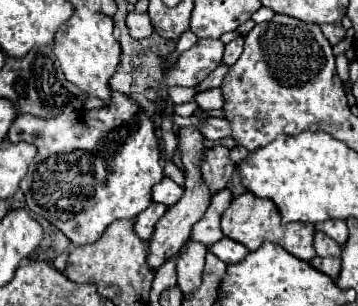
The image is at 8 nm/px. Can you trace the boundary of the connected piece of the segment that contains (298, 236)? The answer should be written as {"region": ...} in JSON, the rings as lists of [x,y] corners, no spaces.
{"region":[[[248,192],[236,196],[232,200],[230,208],[222,214],[222,232],[224,232],[224,236],[228,236],[232,240],[242,242],[248,250],[258,250],[260,244],[274,242],[274,244],[282,246],[284,250],[288,250],[292,256],[296,256],[300,260],[306,260],[306,262],[310,260],[310,264],[314,268],[318,268],[320,272],[324,272],[332,278],[338,278],[338,274],[340,274],[340,264],[342,264],[340,258],[318,258],[316,256],[316,250],[314,250],[314,232],[316,232],[316,228],[312,224],[286,224],[284,226],[280,222],[280,212],[278,212],[278,208],[272,200],[258,198],[258,196],[248,194]]]}

